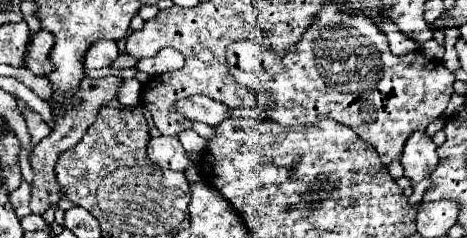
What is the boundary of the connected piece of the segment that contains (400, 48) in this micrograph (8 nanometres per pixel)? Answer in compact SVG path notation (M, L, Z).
M402 31L388 33L386 37L390 43L390 51L394 51L394 55L406 55L408 51L420 51L420 45L416 41L412 41L410 37L406 37Z

